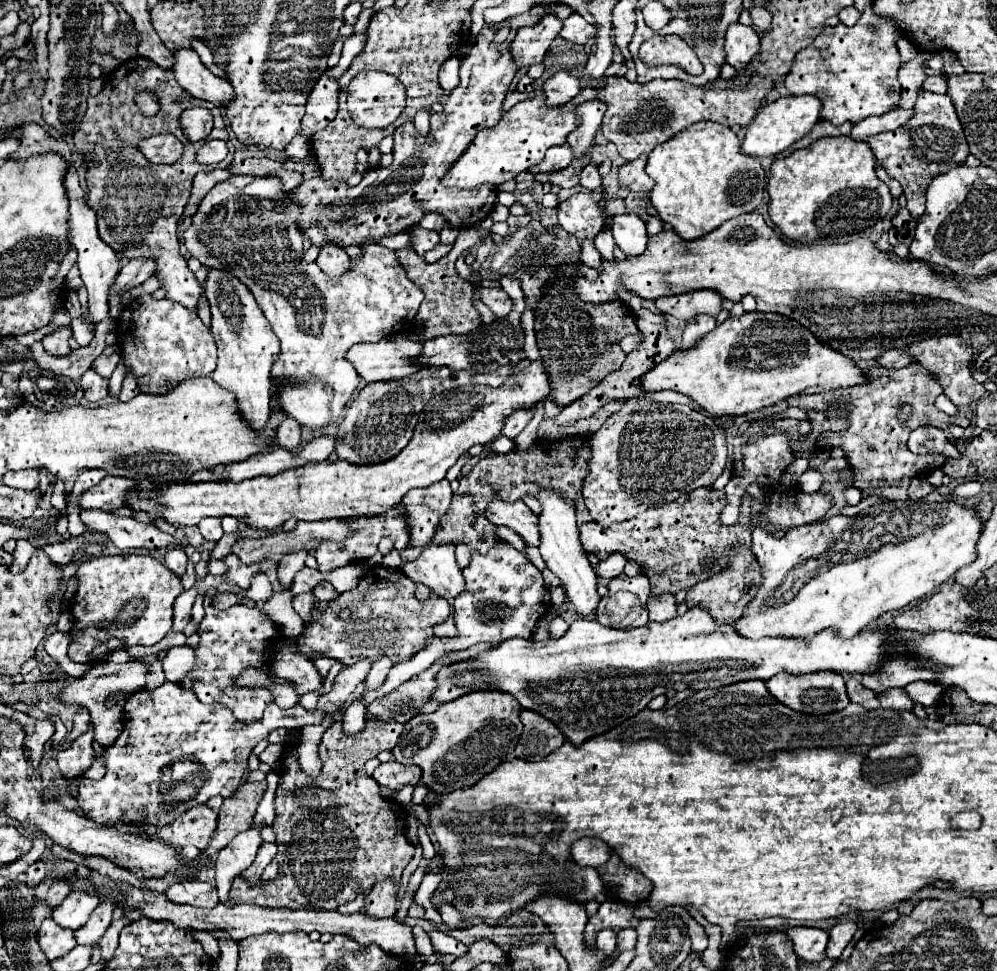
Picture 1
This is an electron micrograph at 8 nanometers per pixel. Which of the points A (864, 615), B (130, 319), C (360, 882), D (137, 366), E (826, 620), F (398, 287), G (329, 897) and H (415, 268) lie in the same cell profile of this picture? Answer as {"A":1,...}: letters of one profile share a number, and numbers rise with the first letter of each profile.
{"A":1,"B":2,"C":3,"D":2,"E":1,"F":4,"G":3,"H":5}

